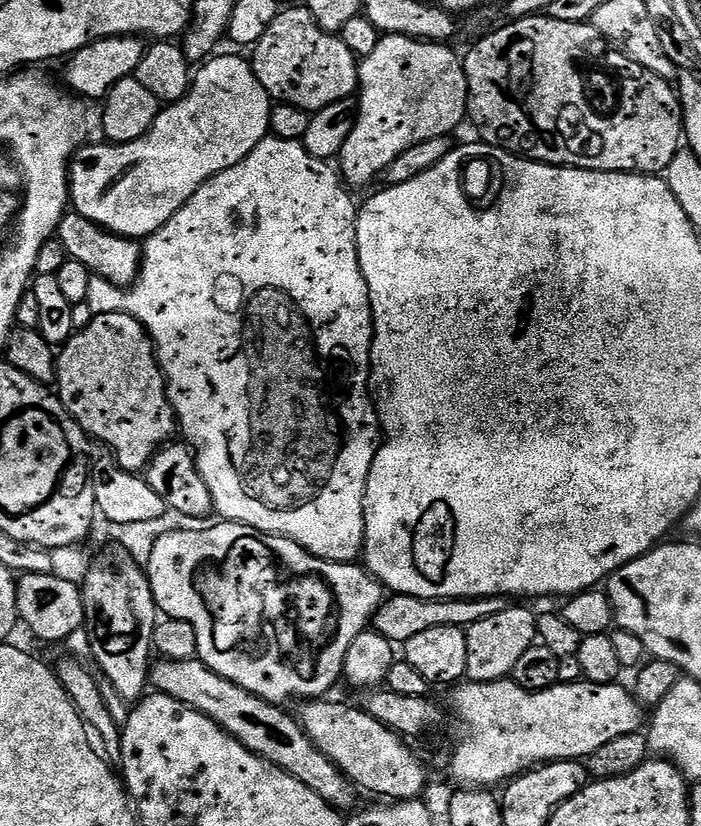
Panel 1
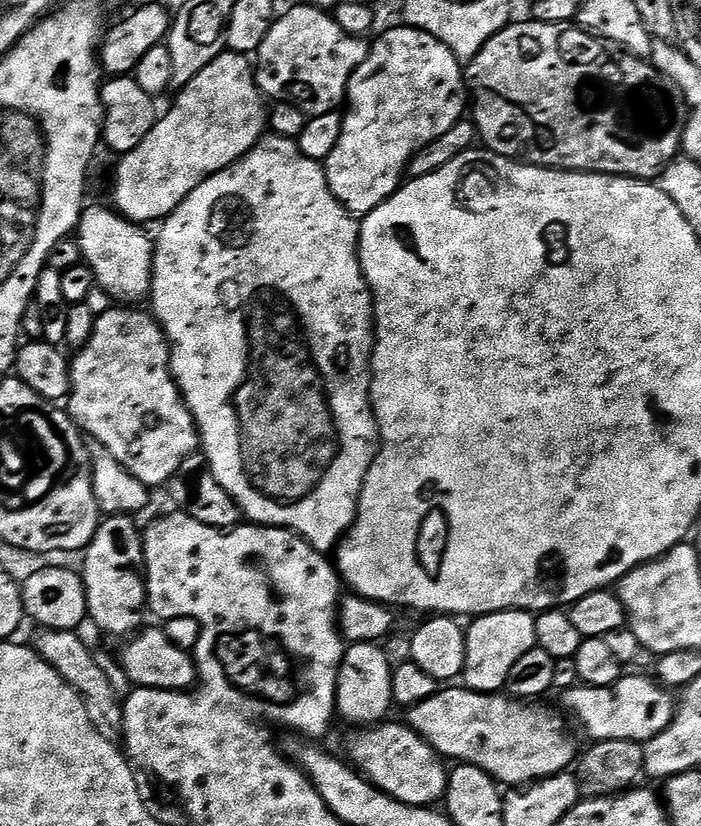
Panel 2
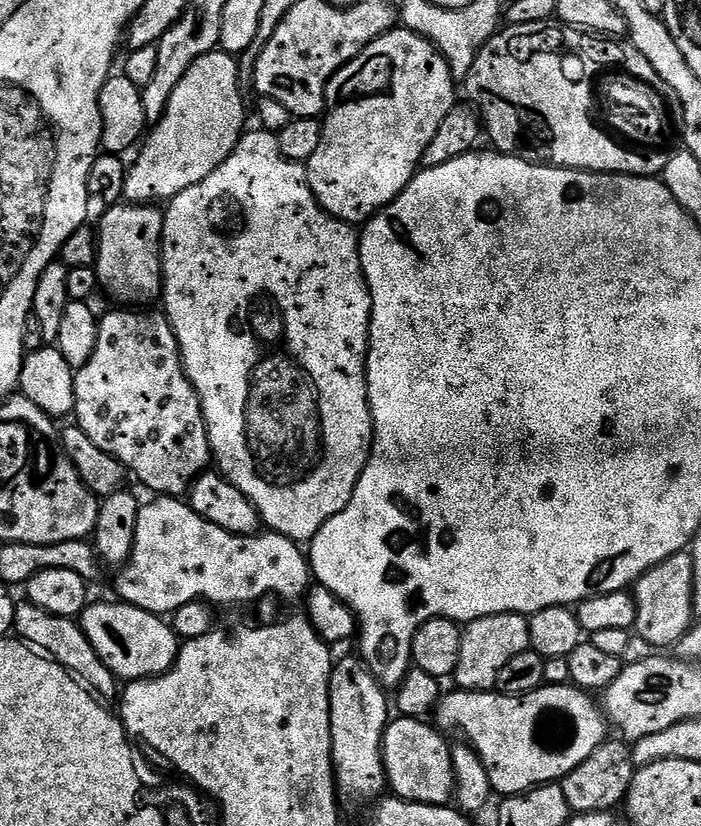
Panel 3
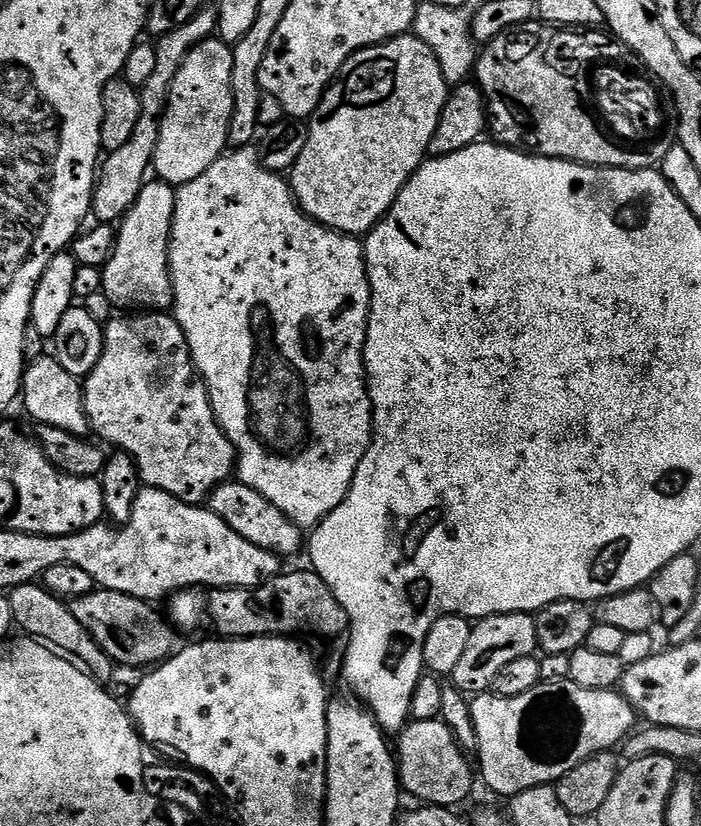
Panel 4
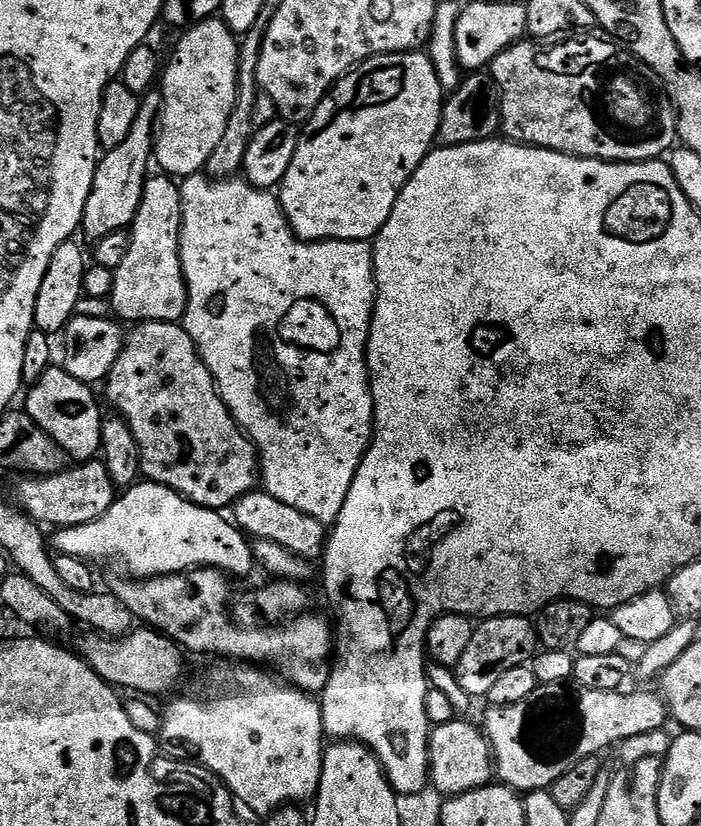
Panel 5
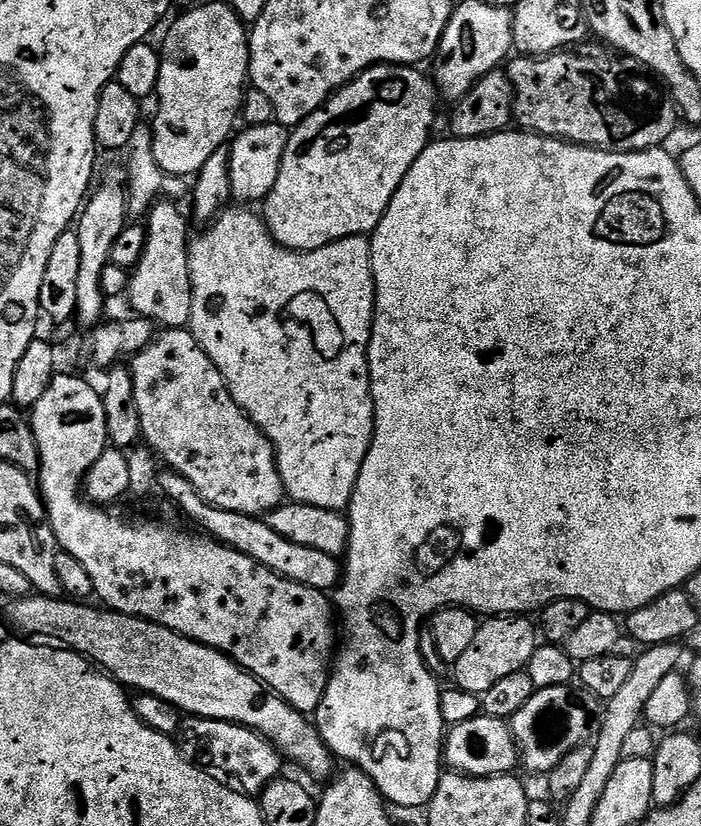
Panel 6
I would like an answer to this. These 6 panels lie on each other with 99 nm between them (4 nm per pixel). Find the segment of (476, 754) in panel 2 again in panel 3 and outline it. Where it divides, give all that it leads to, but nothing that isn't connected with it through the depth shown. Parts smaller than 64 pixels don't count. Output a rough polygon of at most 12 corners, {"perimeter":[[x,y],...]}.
{"perimeter":[[563,683],[522,697],[441,695],[497,793],[563,781],[606,739],[601,705]]}

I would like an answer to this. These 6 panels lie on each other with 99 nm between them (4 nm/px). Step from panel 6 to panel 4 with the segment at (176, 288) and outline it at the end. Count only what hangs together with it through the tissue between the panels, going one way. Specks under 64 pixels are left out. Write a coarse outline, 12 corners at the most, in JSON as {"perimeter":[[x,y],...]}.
{"perimeter":[[145,183],[119,221],[103,299],[168,312],[173,185]]}

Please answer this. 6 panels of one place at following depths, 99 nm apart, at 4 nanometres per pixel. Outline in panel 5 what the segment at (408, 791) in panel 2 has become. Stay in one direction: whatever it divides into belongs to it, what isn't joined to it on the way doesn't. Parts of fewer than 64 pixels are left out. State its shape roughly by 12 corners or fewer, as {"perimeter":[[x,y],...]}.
{"perimeter":[[468,718],[428,737],[431,787],[444,798],[494,780],[492,746]]}

